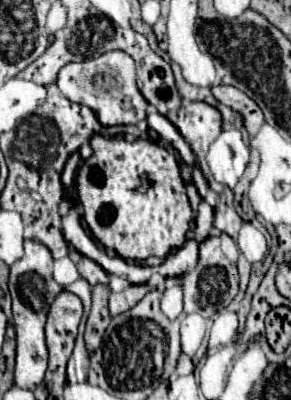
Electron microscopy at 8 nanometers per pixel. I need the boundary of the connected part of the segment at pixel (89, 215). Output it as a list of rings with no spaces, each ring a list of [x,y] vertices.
[[[95,134],[95,138],[91,138],[91,148],[91,158],[79,164],[75,188],[79,194],[79,202],[83,204],[83,218],[93,236],[105,248],[115,250],[127,260],[147,260],[149,256],[165,258],[171,250],[183,246],[183,242],[187,240],[189,224],[193,220],[193,210],[185,194],[185,184],[181,180],[177,160],[165,148],[143,138],[127,142],[125,138],[103,138]]]

